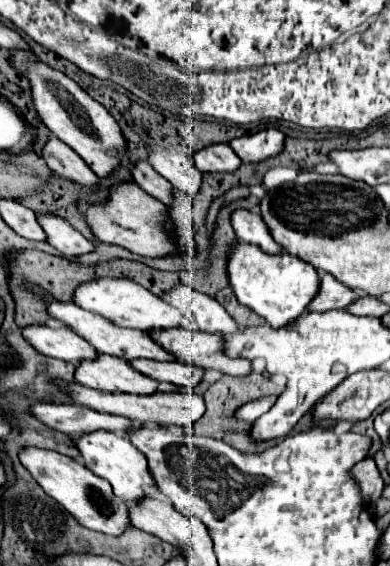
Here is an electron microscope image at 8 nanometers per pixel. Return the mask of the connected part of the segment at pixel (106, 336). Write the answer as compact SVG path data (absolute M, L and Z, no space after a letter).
M47 300L47 308L51 312L53 318L57 318L59 322L67 324L69 328L73 328L79 336L83 336L85 340L91 340L91 344L101 352L101 354L111 354L117 358L123 358L127 362L135 360L135 358L151 358L151 360L161 360L161 362L169 362L175 360L175 356L171 352L167 352L163 346L159 346L151 336L147 336L147 332L135 330L135 328L123 328L113 324L111 320L87 312L83 308L79 308L77 304L55 304L55 300Z

